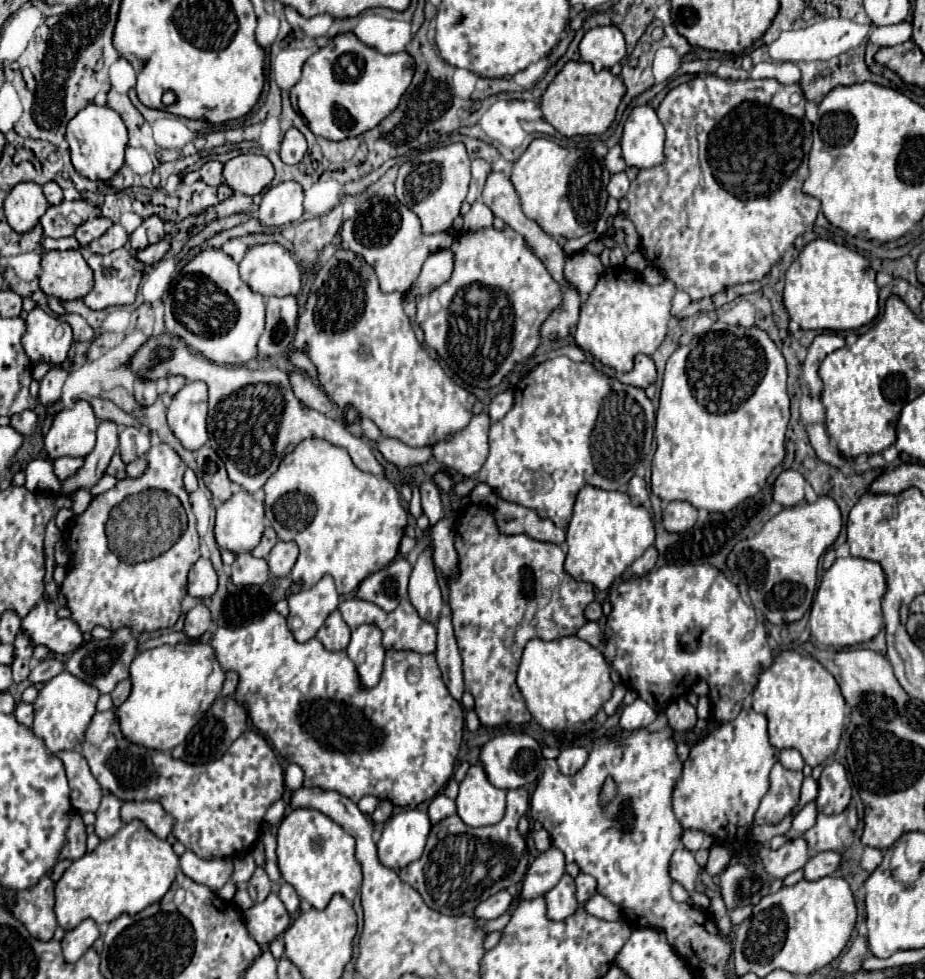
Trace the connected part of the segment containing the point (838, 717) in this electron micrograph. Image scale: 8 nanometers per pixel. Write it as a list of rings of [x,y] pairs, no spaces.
[[[791,650],[781,652],[773,666],[759,676],[753,690],[753,710],[767,718],[771,746],[799,750],[811,768],[821,766],[825,758],[833,756],[841,742],[845,700],[833,674],[815,658],[803,658]]]

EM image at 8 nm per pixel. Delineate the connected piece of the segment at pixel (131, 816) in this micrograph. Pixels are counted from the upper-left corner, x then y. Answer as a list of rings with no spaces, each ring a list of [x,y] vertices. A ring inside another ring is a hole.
[[[125,802],[121,808],[121,820],[141,820],[155,836],[165,840],[173,830],[173,818],[163,812],[163,806],[159,802]]]

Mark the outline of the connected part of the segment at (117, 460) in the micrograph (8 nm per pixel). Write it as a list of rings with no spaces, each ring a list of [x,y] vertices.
[[[115,454],[115,456],[111,458],[111,464],[109,464],[109,468],[107,468],[107,474],[109,474],[109,476],[115,476],[117,480],[127,478],[125,464],[123,464],[123,460],[121,460],[121,456],[119,456],[119,454]]]

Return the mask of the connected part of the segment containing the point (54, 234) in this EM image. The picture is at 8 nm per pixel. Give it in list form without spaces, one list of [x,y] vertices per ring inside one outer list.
[[[73,200],[73,202],[61,202],[59,206],[49,206],[49,210],[41,216],[41,226],[45,230],[45,236],[49,238],[65,238],[73,236],[75,228],[89,220],[93,212],[93,206],[85,200]]]

